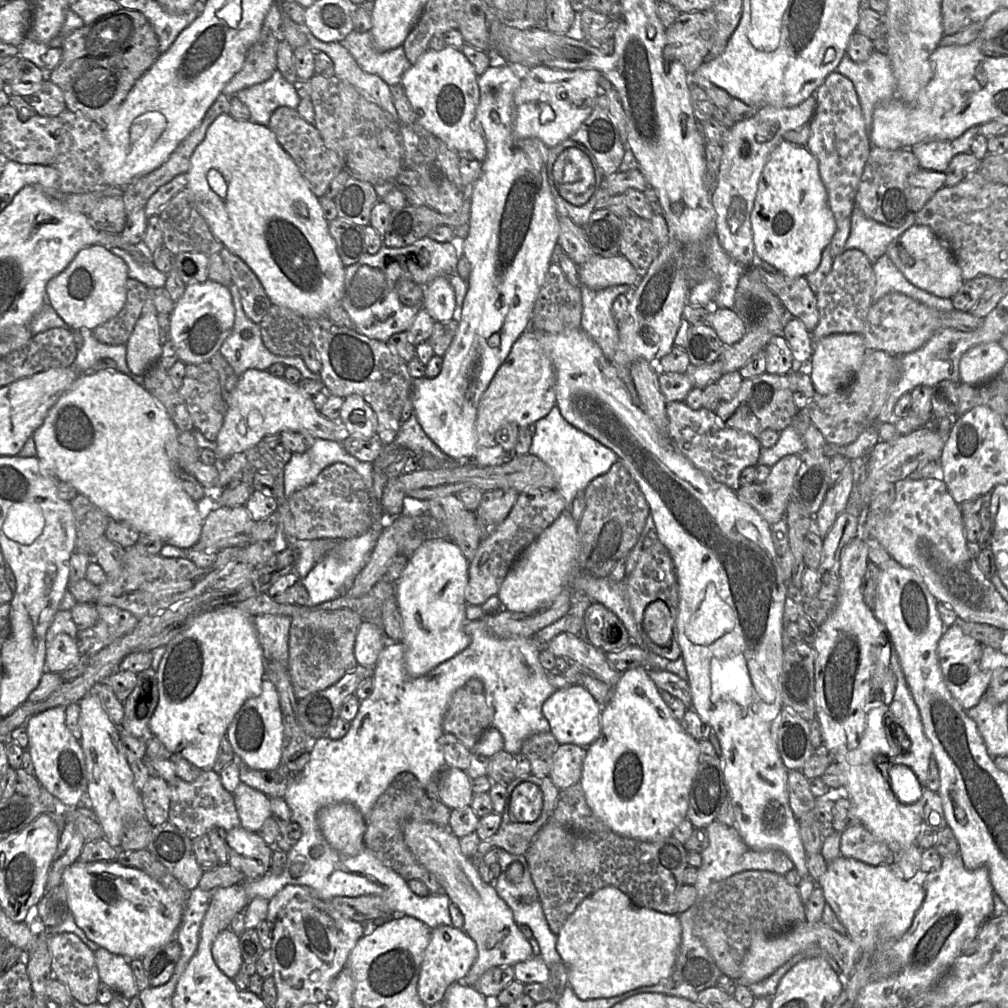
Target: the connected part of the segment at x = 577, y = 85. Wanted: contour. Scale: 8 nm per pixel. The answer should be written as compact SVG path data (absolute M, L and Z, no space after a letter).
M535 66L522 73L521 85L514 94L514 135L519 139L536 138L550 149L569 139L590 116L598 96L605 95L600 94L599 77L602 74L597 70L565 70Z

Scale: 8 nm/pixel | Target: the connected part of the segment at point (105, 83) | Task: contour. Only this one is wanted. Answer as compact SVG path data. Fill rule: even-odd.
M123 8L117 12L103 16L90 24L85 24L83 27L69 33L66 36L62 36L60 34L58 37L49 42L49 47L60 47L62 50L61 60L59 64L50 71L48 80L51 80L53 83L58 85L63 91L66 109L91 119L92 121L96 122L102 129L107 126L111 117L124 102L135 83L152 67L154 62L160 56L158 37L146 16L140 11Z

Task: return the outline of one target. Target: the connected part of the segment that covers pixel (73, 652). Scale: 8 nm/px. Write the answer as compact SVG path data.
M59 633L53 641L46 645L46 662L44 673L62 674L75 666L80 660L80 652L76 638L66 633Z

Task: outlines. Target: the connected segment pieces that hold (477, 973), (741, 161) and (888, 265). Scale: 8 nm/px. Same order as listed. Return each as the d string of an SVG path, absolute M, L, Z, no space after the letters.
M408 820L403 826L403 836L406 845L417 861L437 877L442 884L443 892L447 894L451 903L459 908L464 916L463 930L477 945L478 956L476 961L468 974L457 983L473 986L491 968L501 965L511 965L513 967L515 964L524 962L534 956L531 944L520 931L511 908L500 898L492 884L485 883L482 880L474 864L461 851L459 838L451 832L449 826L440 827L430 822Z
M814 96L793 107L762 106L753 117L736 122L723 145L720 169L711 194L716 214L713 234L724 251L746 268L750 268L756 255L750 217L763 168L773 150L784 140L785 133L808 124L815 108Z
M885 253L873 265L875 285L872 293L872 302L876 302L886 294L898 292L939 311L952 311L951 298L941 298L932 295L909 282L897 269Z

